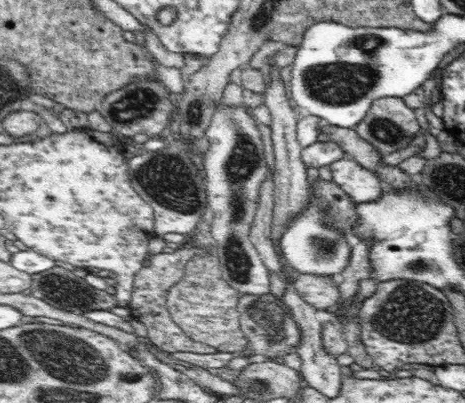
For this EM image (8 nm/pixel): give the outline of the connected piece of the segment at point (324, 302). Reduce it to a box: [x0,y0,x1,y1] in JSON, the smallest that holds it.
[293,273,340,310]

